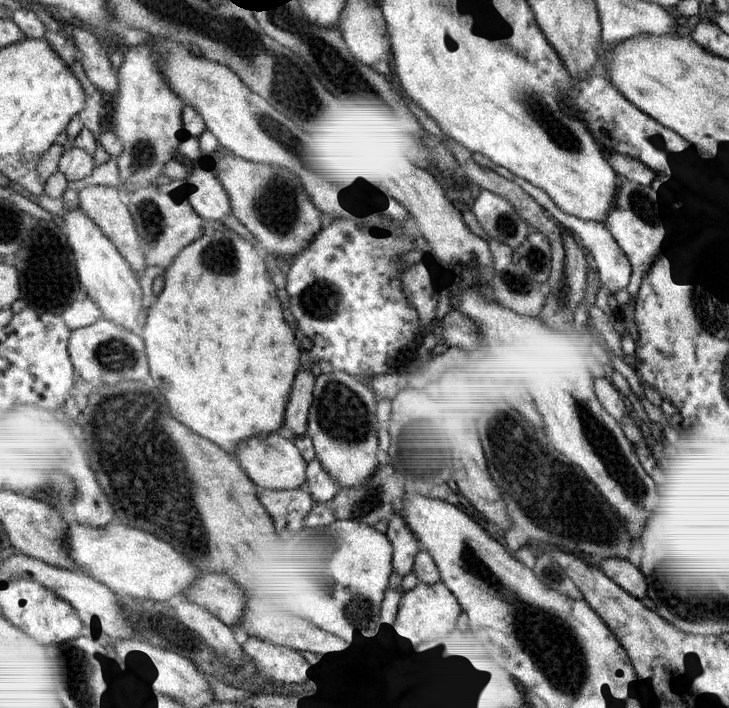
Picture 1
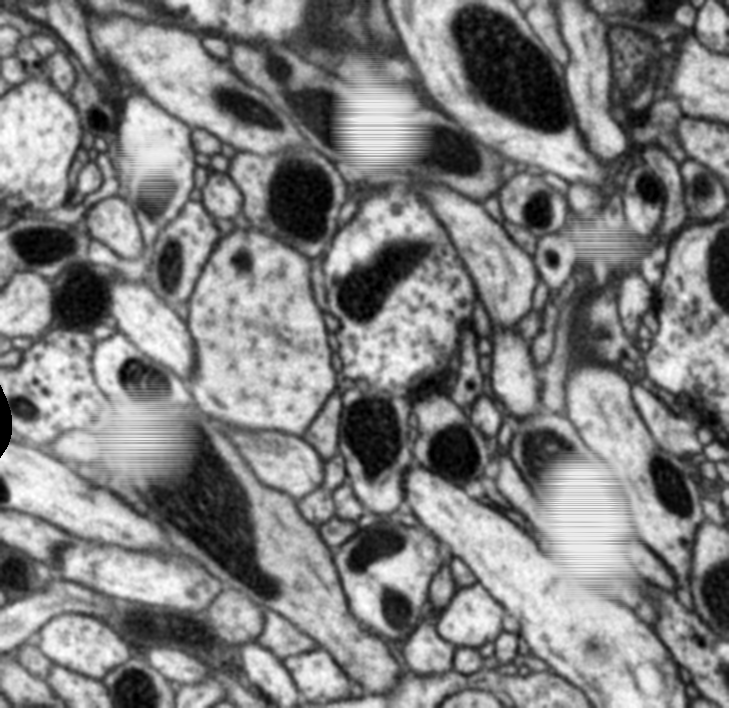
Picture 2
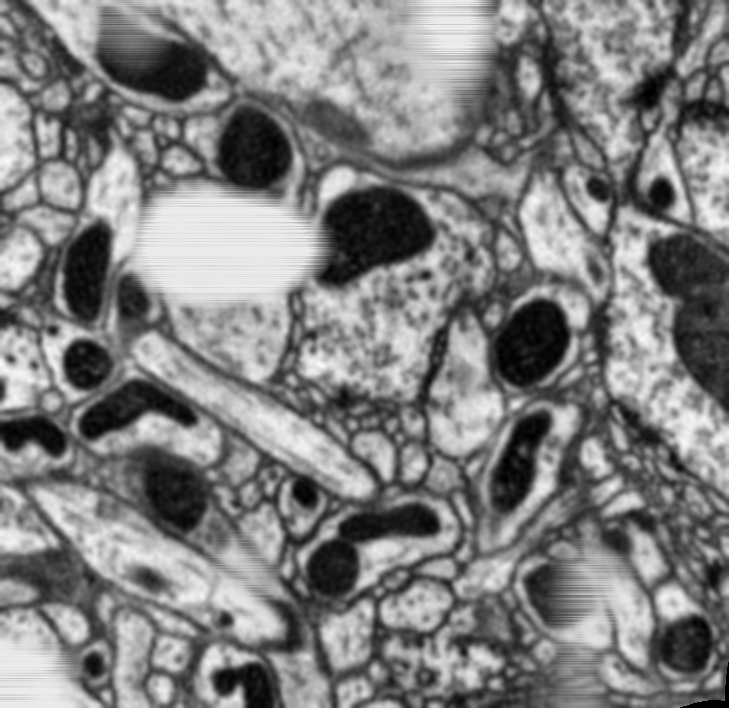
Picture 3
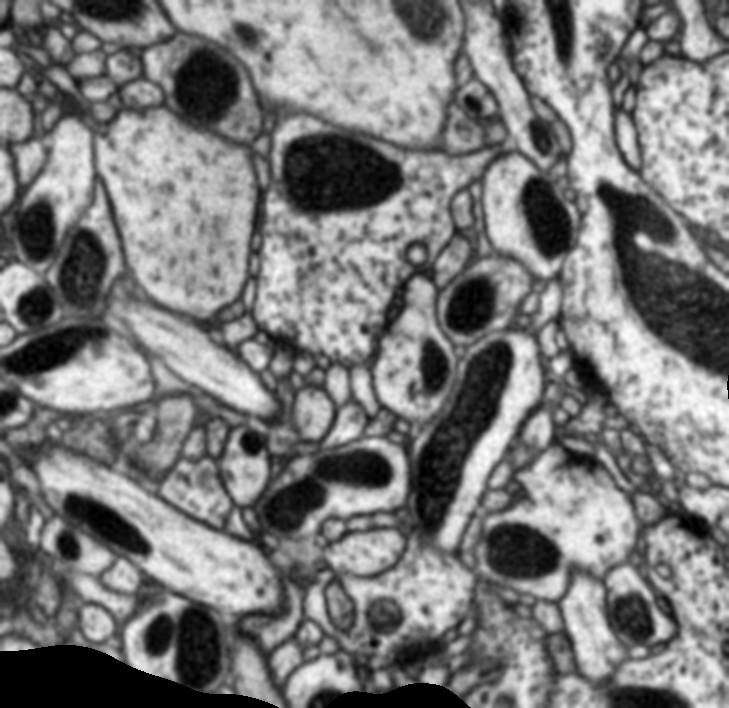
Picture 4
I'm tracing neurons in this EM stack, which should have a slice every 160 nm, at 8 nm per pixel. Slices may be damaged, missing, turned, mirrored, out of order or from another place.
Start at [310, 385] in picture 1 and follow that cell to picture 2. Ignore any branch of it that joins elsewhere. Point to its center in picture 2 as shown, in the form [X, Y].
[324, 434]

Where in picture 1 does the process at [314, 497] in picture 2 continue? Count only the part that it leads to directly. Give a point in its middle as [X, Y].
[288, 509]

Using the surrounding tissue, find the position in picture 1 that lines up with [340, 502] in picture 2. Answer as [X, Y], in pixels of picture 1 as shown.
[302, 494]

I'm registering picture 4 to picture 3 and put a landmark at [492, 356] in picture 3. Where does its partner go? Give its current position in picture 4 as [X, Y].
[446, 307]

